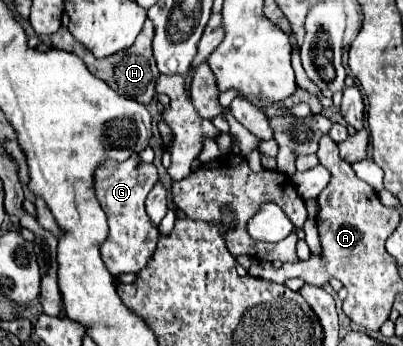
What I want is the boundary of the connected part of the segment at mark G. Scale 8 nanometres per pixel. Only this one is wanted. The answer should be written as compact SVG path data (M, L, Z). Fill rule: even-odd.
M138 155L116 163L106 161L98 167L96 173L96 197L108 217L110 225L110 237L104 241L100 253L106 269L118 277L122 273L138 273L142 267L146 267L148 259L152 257L156 243L158 243L158 229L150 225L150 219L146 217L144 201L154 183L158 181L158 171L152 163L144 163Z

